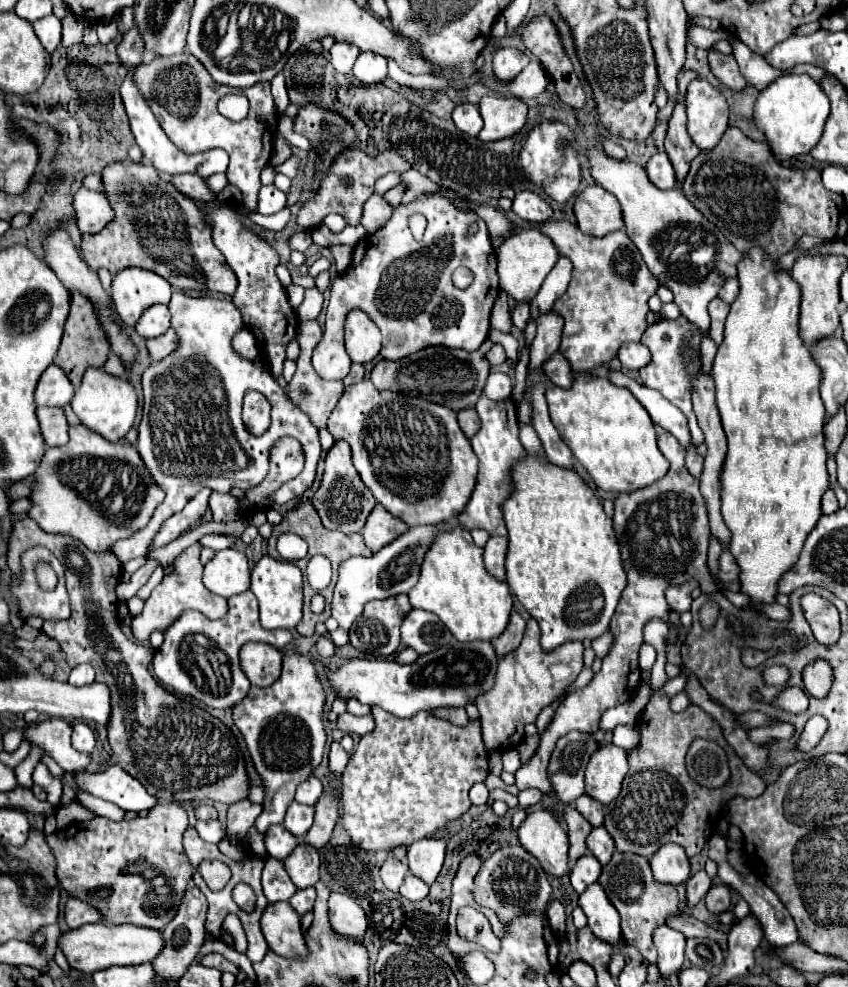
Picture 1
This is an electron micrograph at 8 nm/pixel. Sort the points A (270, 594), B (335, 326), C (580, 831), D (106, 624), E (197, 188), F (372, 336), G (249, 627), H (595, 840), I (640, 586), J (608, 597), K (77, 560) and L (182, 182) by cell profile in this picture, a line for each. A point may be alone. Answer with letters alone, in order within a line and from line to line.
A
B
C
D K
E L
F
G
H
I
J

